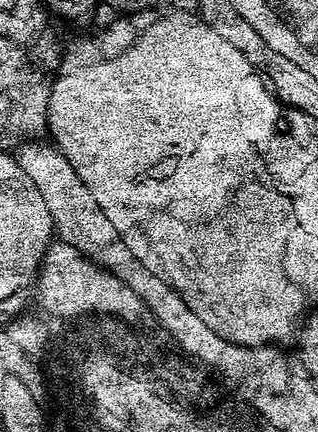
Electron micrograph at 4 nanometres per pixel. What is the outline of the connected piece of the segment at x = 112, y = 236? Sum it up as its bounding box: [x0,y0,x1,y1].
[34,160,286,386]

